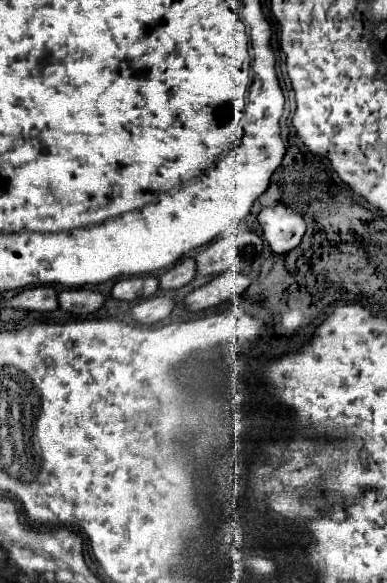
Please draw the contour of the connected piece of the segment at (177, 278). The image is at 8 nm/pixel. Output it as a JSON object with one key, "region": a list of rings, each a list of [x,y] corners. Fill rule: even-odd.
{"region":[[[187,257],[183,259],[181,263],[173,265],[171,269],[167,269],[159,281],[161,281],[161,289],[179,289],[183,285],[187,285],[197,273],[197,265],[195,265],[195,259],[193,257]]]}

